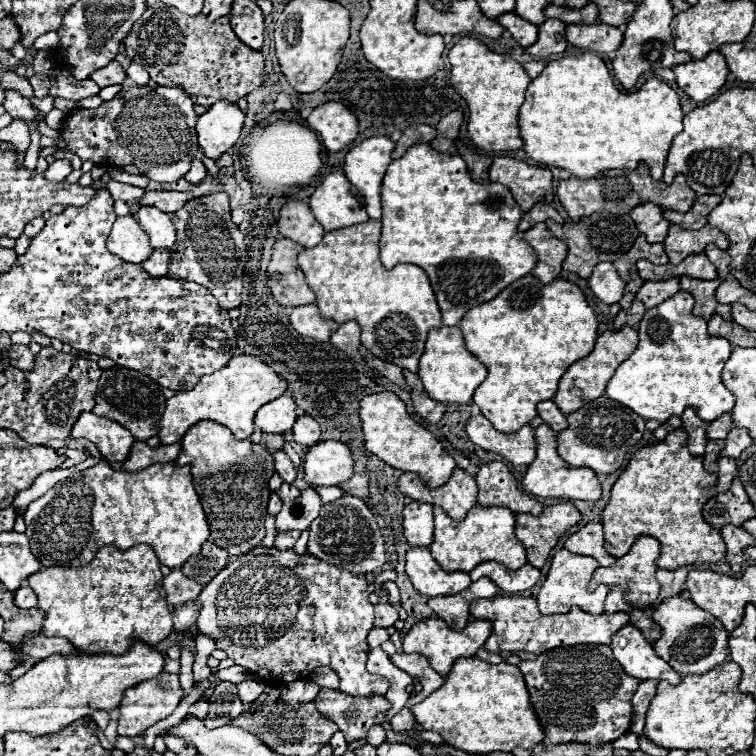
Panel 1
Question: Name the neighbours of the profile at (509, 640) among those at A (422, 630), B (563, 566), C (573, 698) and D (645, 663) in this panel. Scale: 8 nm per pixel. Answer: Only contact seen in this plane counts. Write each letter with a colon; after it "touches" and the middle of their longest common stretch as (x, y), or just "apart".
A: touches (491, 627)
B: touches (565, 612)
C: touches (574, 645)
D: touches (616, 631)

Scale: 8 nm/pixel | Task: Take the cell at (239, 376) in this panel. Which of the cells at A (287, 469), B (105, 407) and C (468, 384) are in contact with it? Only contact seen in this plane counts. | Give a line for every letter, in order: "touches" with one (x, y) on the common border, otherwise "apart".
A: apart
B: touches (161, 417)
C: apart

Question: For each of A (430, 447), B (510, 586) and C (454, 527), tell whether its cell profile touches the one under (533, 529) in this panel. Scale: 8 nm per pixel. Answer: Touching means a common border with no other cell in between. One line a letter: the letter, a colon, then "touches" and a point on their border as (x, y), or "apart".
A: apart
B: touches (533, 566)
C: touches (520, 540)

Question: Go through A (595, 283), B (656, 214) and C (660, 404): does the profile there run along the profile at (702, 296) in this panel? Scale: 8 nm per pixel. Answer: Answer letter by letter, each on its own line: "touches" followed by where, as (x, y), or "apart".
A: apart
B: apart
C: touches (693, 305)

